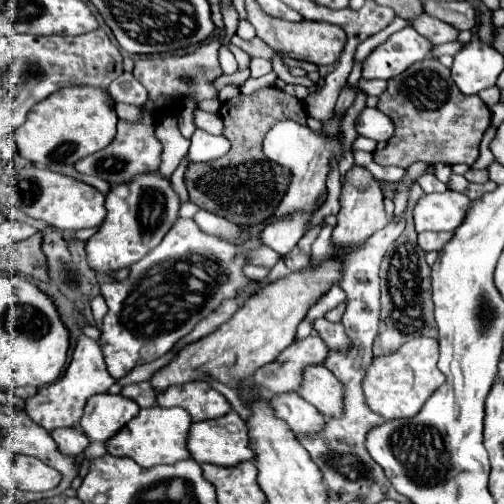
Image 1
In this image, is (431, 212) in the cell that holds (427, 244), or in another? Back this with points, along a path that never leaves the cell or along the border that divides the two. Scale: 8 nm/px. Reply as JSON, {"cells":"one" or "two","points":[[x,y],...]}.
{"cells":"two","points":[[417,233],[426,233],[427,231],[453,231]]}

